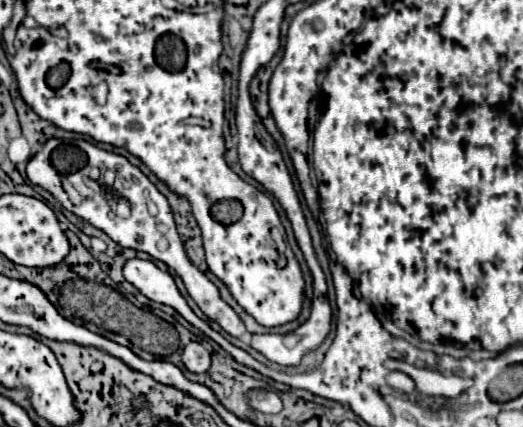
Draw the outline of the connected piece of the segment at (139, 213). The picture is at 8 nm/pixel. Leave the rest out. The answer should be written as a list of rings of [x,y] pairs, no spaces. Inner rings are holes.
[[[48,139],[48,143],[44,143],[42,151],[36,153],[26,167],[26,175],[30,179],[30,183],[50,191],[68,211],[72,211],[74,215],[82,217],[84,221],[88,221],[90,225],[94,225],[96,229],[104,231],[112,241],[120,243],[122,247],[128,249],[136,249],[136,251],[144,251],[150,257],[166,263],[170,269],[174,269],[180,279],[184,281],[188,295],[194,299],[194,303],[200,307],[200,311],[216,321],[226,333],[230,333],[232,337],[242,337],[246,333],[244,321],[238,317],[238,313],[220,297],[218,287],[202,273],[198,271],[198,267],[194,267],[182,247],[182,241],[176,233],[176,225],[172,219],[172,211],[170,205],[166,201],[166,197],[154,187],[154,183],[134,165],[128,163],[126,157],[104,151],[84,139],[74,139],[74,141],[62,141],[62,139]],[[92,169],[100,169],[100,177],[92,179],[90,171]],[[112,171],[114,173],[114,181],[108,183],[104,179],[104,173]],[[62,181],[68,181],[82,197],[80,205],[74,205],[68,197],[68,193],[62,187]],[[110,203],[128,203],[130,205],[130,215],[128,217],[120,217],[116,211],[112,211]]]

